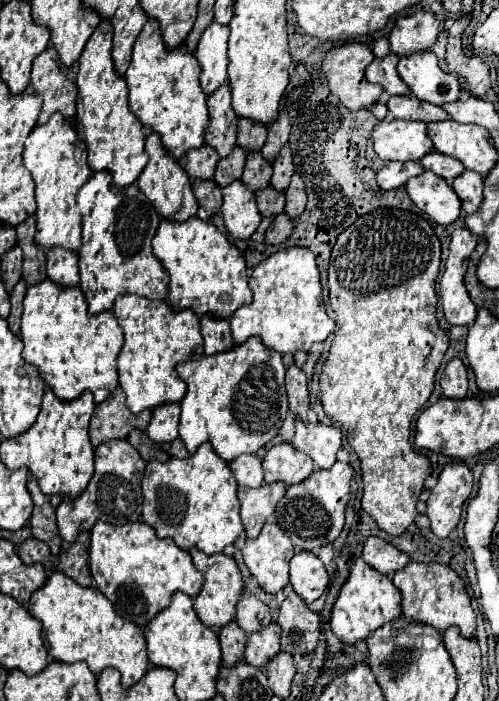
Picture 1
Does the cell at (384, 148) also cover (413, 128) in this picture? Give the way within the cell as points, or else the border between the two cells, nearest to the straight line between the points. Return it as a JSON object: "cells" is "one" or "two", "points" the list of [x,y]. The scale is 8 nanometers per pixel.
{"cells":"one","points":[[398,140]]}

